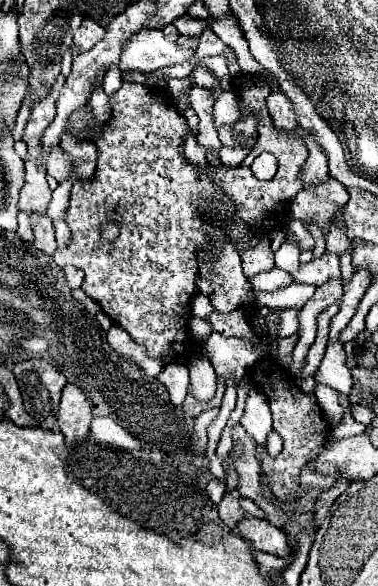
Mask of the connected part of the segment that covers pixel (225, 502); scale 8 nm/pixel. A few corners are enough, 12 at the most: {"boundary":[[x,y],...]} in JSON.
{"boundary":[[238,490],[224,494],[218,514],[226,526],[236,528],[236,522],[246,516],[238,504]]}

